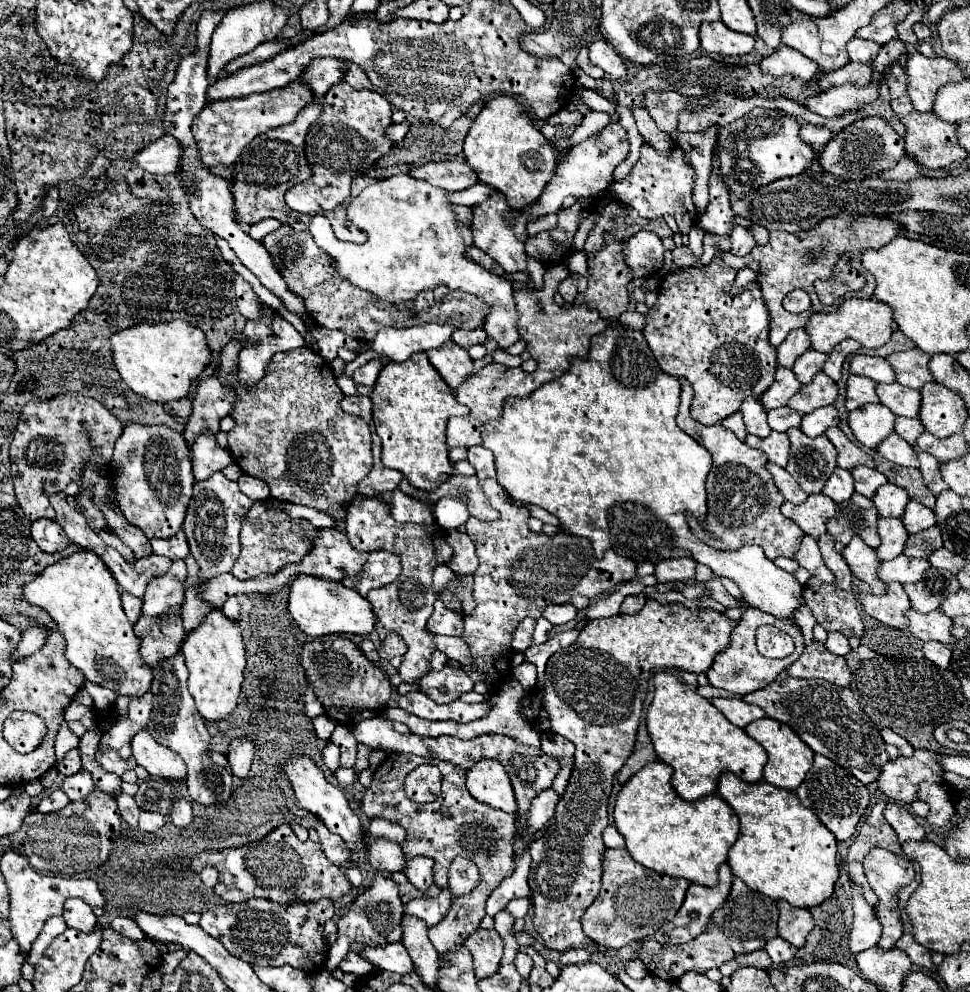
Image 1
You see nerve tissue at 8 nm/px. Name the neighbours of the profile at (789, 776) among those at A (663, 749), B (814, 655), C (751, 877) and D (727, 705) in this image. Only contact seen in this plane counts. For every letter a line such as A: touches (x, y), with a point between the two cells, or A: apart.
A: touches (761, 747)
B: apart
C: touches (777, 786)
D: touches (753, 721)

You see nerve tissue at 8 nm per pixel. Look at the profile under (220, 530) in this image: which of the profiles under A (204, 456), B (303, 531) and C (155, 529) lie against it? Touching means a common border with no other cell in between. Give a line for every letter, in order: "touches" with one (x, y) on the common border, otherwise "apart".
A: touches (208, 478)
B: touches (239, 536)
C: touches (188, 505)

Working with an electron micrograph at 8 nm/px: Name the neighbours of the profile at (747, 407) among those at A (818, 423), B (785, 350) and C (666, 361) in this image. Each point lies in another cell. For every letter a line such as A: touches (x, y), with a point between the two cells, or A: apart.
A: apart
B: apart
C: touches (745, 399)

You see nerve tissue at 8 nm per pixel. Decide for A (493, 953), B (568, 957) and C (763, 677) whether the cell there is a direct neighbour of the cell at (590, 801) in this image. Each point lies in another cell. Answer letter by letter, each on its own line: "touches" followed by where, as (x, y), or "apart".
A: apart
B: touches (575, 947)
C: touches (722, 649)

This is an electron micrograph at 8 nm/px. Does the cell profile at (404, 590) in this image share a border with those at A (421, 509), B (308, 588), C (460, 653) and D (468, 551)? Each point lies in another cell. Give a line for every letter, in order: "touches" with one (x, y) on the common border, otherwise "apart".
A: touches (407, 522)
B: touches (372, 608)
C: touches (434, 642)
D: touches (450, 546)

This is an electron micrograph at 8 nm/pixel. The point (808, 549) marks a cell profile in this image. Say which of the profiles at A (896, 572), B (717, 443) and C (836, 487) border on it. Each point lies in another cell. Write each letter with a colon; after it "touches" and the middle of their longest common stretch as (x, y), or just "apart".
A: apart
B: touches (798, 547)
C: apart

